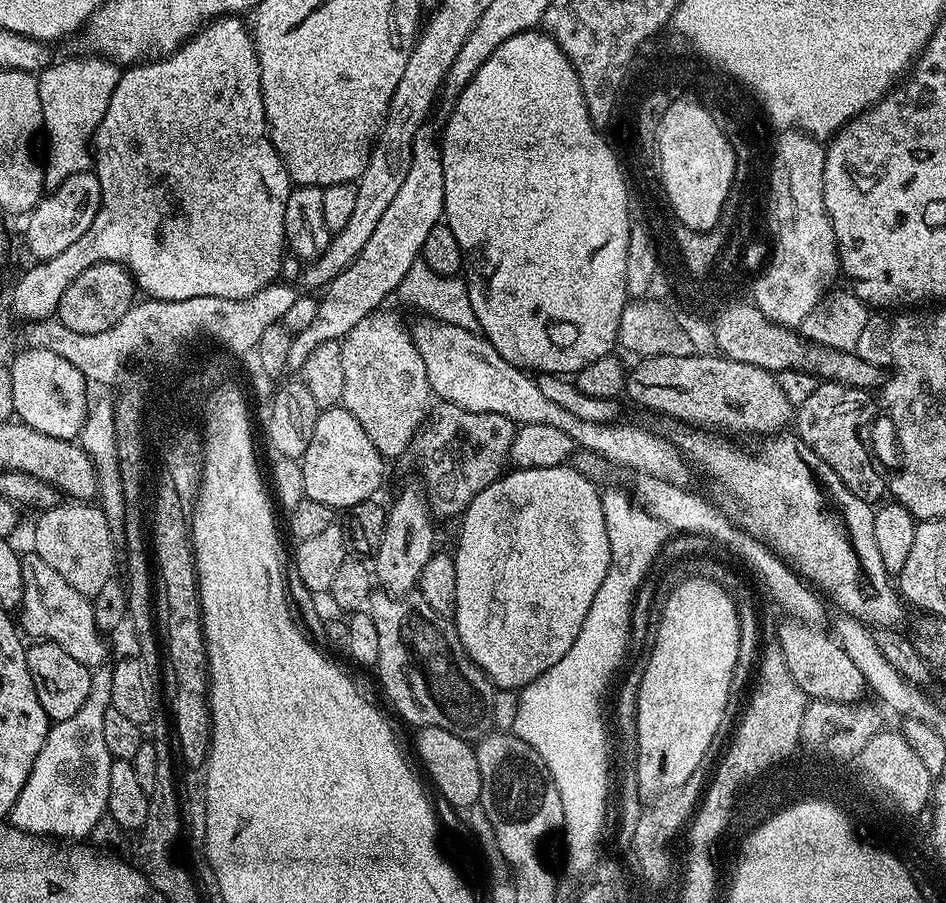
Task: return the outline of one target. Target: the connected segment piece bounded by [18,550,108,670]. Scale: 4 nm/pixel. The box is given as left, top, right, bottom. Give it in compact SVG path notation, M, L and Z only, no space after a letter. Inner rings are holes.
M34 550L25 551L20 557L22 572L22 602L18 612L18 624L37 641L56 643L66 650L82 666L95 670L105 663L108 644L105 633L94 622L94 610L89 597L78 594L54 566L46 566ZM28 631L28 632L27 632Z

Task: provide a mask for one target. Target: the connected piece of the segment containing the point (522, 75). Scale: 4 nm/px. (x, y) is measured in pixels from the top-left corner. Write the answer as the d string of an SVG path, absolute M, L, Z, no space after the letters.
M540 30L523 32L502 42L502 46L498 46L498 50L494 50L494 54L482 62L482 70L470 78L458 102L447 115L448 125L445 128L443 126L439 137L442 182L445 183L442 220L454 238L458 238L466 272L468 268L466 283L470 306L474 306L474 318L478 318L484 339L494 346L494 350L498 350L498 354L502 354L502 358L506 358L506 362L539 374L575 374L590 366L590 362L598 362L598 358L609 355L617 347L623 308L630 300L626 290L626 242L629 238L626 194L629 185L624 178L625 169L620 169L611 146L603 140L605 137L598 131L597 125L590 122L578 74L566 54L562 54L551 36Z

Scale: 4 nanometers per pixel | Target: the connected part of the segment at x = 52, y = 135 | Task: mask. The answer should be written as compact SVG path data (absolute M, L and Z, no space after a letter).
M84 54L81 60L49 63L38 76L38 94L42 102L43 135L48 135L48 161L43 161L44 186L51 190L62 186L70 174L87 172L93 167L93 144L102 114L110 106L110 94L118 86L121 65L95 54Z

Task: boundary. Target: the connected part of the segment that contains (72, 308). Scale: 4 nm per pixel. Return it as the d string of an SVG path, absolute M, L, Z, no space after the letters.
M98 262L92 264L70 286L66 286L66 294L56 307L56 316L61 324L78 334L97 334L114 326L137 299L138 289L132 275L123 264L114 262Z

